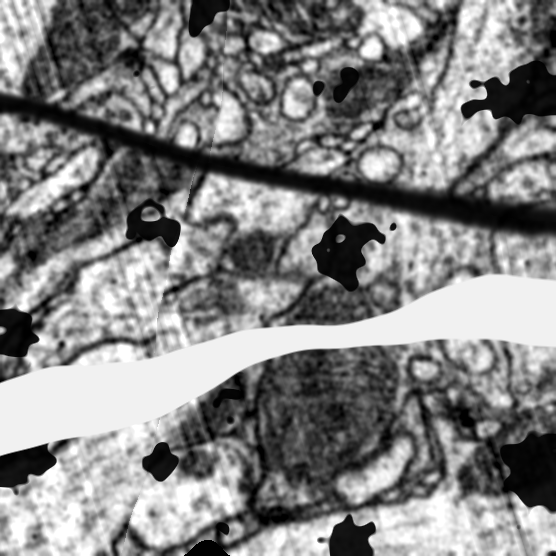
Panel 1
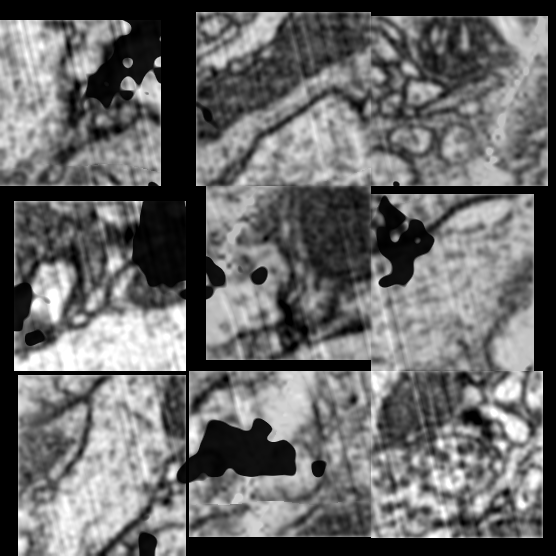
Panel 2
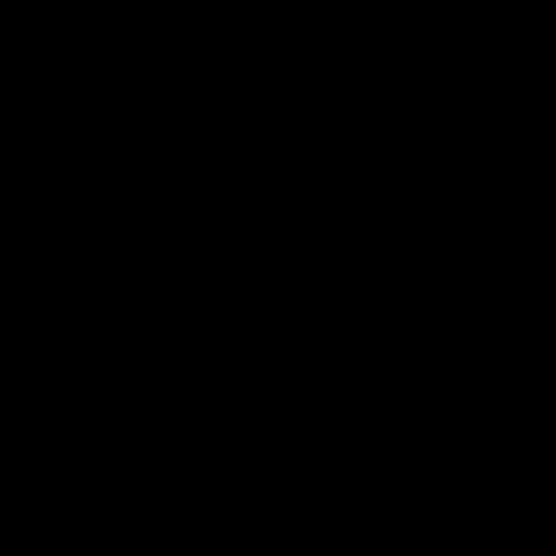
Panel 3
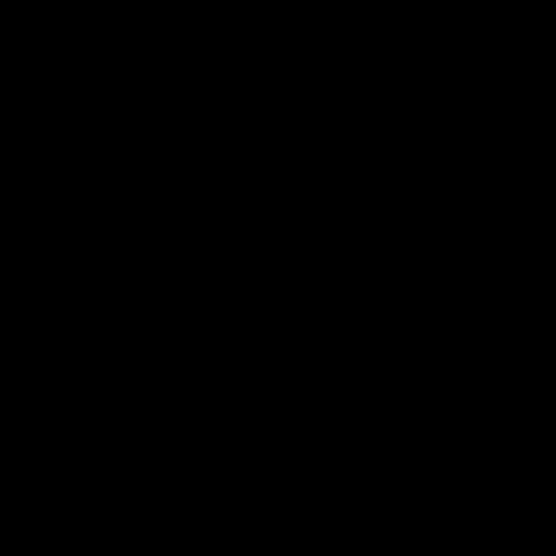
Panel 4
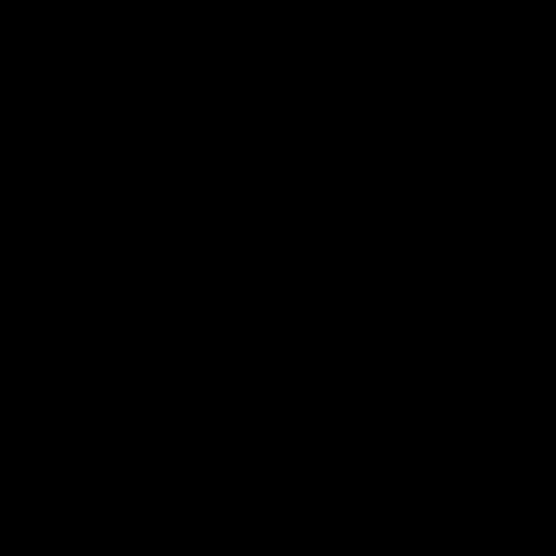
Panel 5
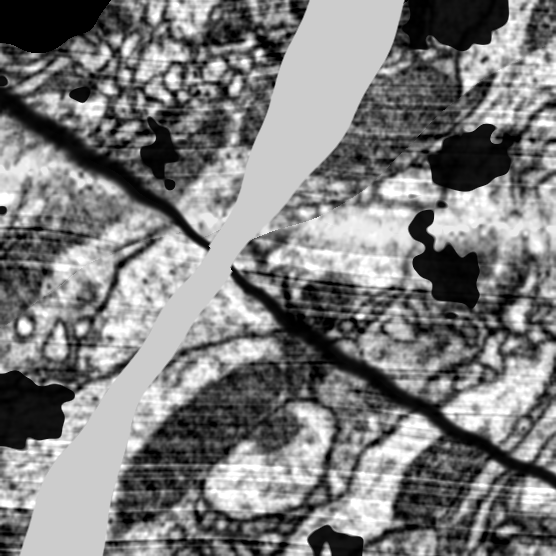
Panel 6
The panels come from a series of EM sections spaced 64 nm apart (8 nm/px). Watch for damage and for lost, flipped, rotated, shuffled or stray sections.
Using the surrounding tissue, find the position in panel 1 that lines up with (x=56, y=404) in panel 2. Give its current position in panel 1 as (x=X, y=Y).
(x=424, y=21)

